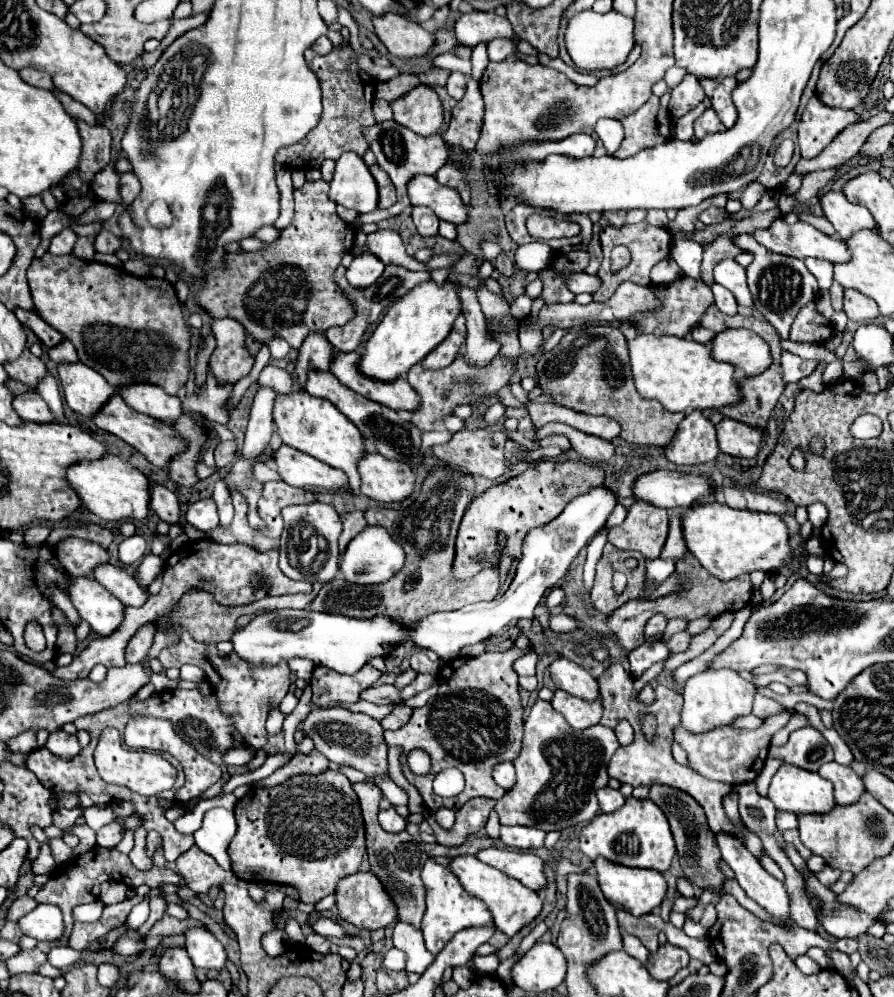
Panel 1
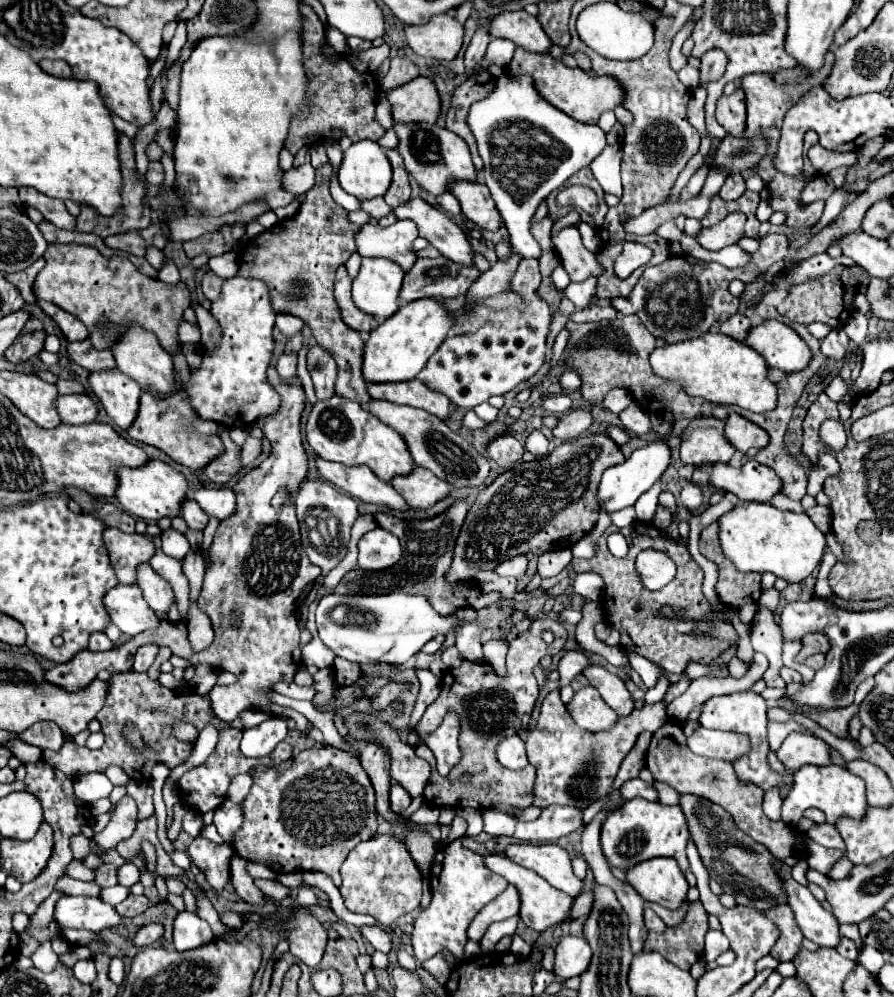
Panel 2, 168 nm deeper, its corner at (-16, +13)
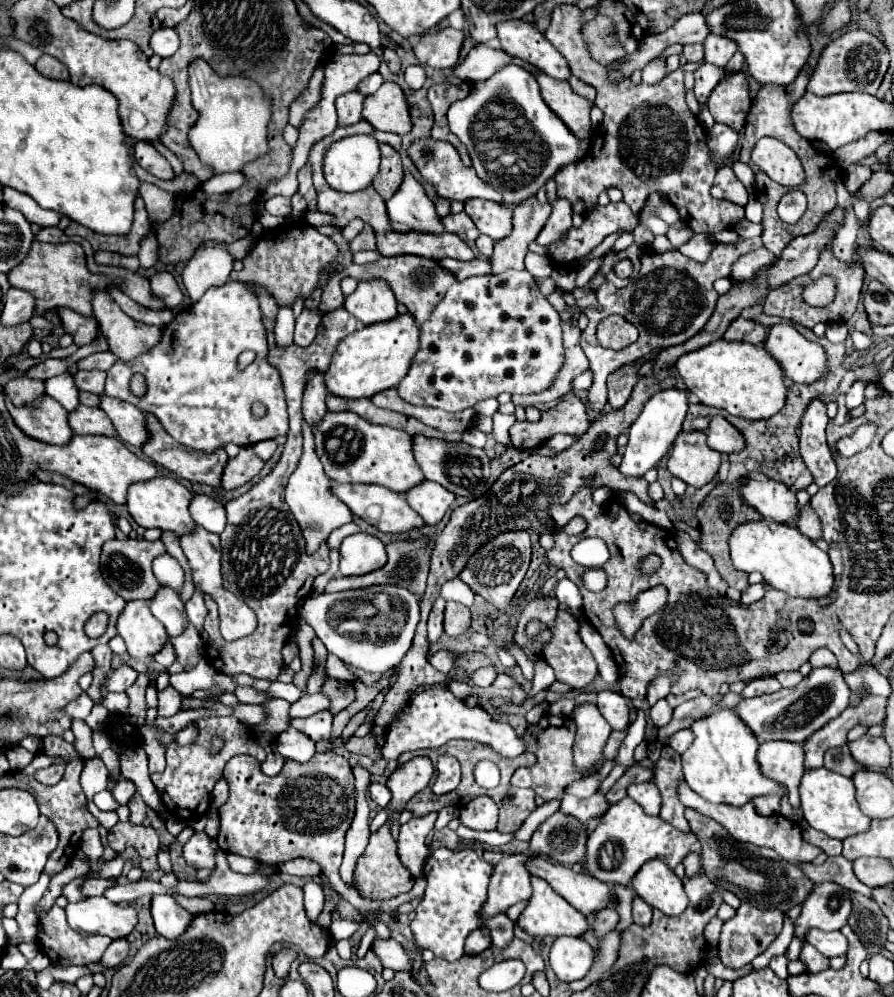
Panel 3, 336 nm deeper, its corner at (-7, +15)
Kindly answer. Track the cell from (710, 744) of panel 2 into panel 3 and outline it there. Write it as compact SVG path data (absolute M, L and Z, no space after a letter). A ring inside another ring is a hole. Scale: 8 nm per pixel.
M681 729L681 731L677 731L669 741L667 741L667 745L669 747L673 747L677 753L685 753L687 749L689 749L689 745L693 743L693 731L691 729Z

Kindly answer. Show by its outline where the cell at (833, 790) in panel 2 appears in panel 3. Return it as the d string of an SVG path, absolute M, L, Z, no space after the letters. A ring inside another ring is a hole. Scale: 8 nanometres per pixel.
M825 767L807 769L803 773L801 785L799 785L799 795L801 795L801 809L805 813L807 823L813 829L823 831L829 837L843 839L843 837L867 831L867 827L871 823L871 819L867 815L863 815L861 809L859 809L859 805L857 805L853 781L849 777L839 775L839 773L827 771Z

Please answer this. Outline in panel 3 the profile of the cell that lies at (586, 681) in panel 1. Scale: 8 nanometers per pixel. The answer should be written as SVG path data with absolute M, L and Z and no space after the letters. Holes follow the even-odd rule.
M603 689L597 693L597 707L601 715L613 729L625 729L629 723L629 705L627 699L611 689Z

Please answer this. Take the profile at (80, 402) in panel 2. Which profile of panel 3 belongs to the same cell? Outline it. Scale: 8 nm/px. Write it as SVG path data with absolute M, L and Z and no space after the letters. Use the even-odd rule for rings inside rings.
M77 405L73 411L69 411L69 425L73 433L77 435L117 435L109 417L99 409L99 407L87 407L87 405Z

